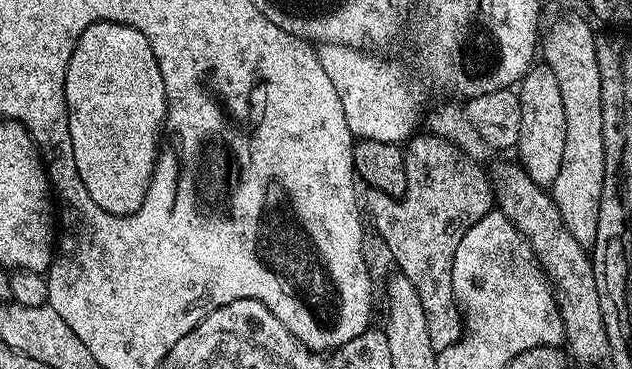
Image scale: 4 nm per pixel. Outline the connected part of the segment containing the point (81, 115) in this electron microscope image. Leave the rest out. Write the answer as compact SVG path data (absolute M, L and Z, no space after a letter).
M100 21L90 25L78 38L67 65L66 96L69 149L78 174L92 200L115 217L125 217L144 203L158 156L162 126L166 124L166 96L162 72L152 42L142 32L120 22Z

